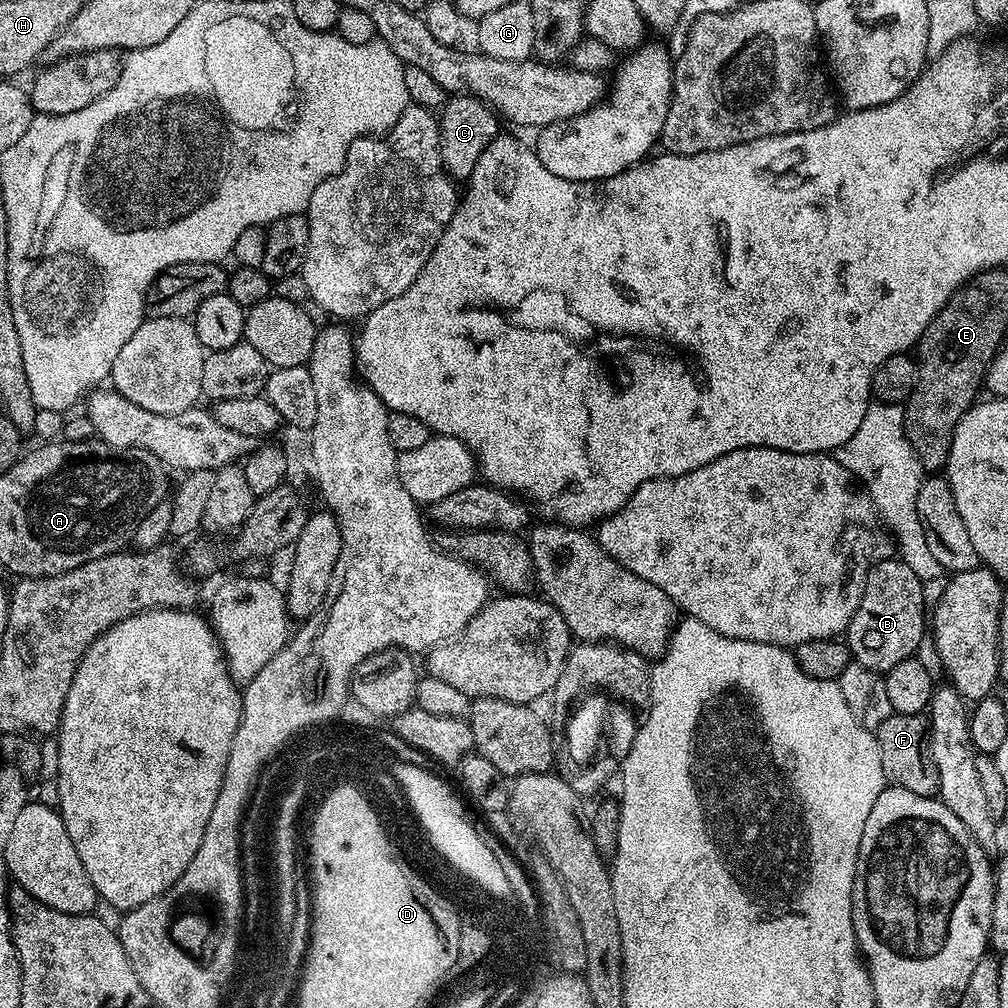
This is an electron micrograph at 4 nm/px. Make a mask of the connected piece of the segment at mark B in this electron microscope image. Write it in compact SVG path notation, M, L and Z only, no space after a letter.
M899 558L878 560L872 565L864 583L862 602L858 606L846 633L846 643L852 651L855 663L883 674L889 672L894 666L898 666L898 662L913 659L919 653L916 651L919 650L924 636L926 640L924 588L925 585L918 578L918 574L914 574L914 570L910 570L910 566L906 566L904 561Z

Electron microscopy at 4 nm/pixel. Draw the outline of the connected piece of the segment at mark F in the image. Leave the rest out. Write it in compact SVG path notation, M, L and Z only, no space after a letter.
M893 712L886 722L874 729L878 754L882 758L884 779L889 785L910 790L910 794L935 797L940 790L940 775L934 766L930 743L930 720L924 714Z

